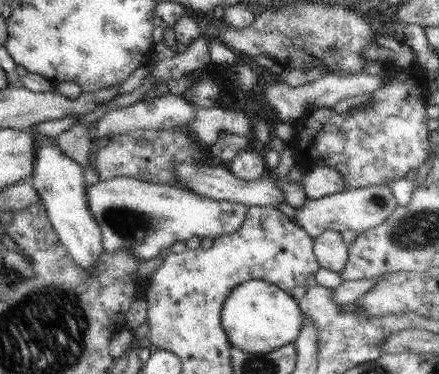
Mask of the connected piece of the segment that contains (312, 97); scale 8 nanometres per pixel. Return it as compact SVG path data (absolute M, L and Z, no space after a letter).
M359 72L357 74L351 74L351 76L339 76L337 74L329 74L324 78L313 81L311 84L301 85L300 87L292 87L285 81L279 84L264 85L260 91L265 100L276 110L277 120L280 122L293 122L297 118L301 118L305 114L305 108L307 106L315 106L315 108L333 108L335 104L350 98L351 96L358 96L365 93L373 93L377 88L381 88L383 84L387 82L387 78L383 78L380 75L365 74L365 72Z

